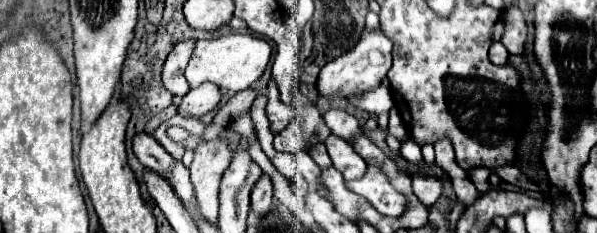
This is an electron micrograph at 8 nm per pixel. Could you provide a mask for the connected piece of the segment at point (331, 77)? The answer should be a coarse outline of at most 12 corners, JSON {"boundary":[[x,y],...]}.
{"boundary":[[365,27],[355,47],[321,69],[319,93],[353,95],[379,85],[393,41]]}

